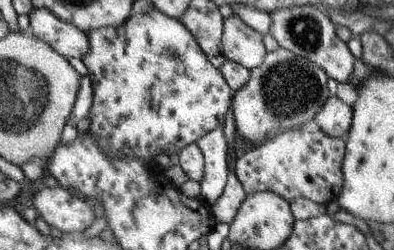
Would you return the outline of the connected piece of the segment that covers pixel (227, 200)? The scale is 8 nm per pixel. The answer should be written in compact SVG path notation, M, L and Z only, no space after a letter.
M228 172L227 179L221 195L215 199L210 210L214 220L218 223L230 224L245 199L245 192L235 174Z

